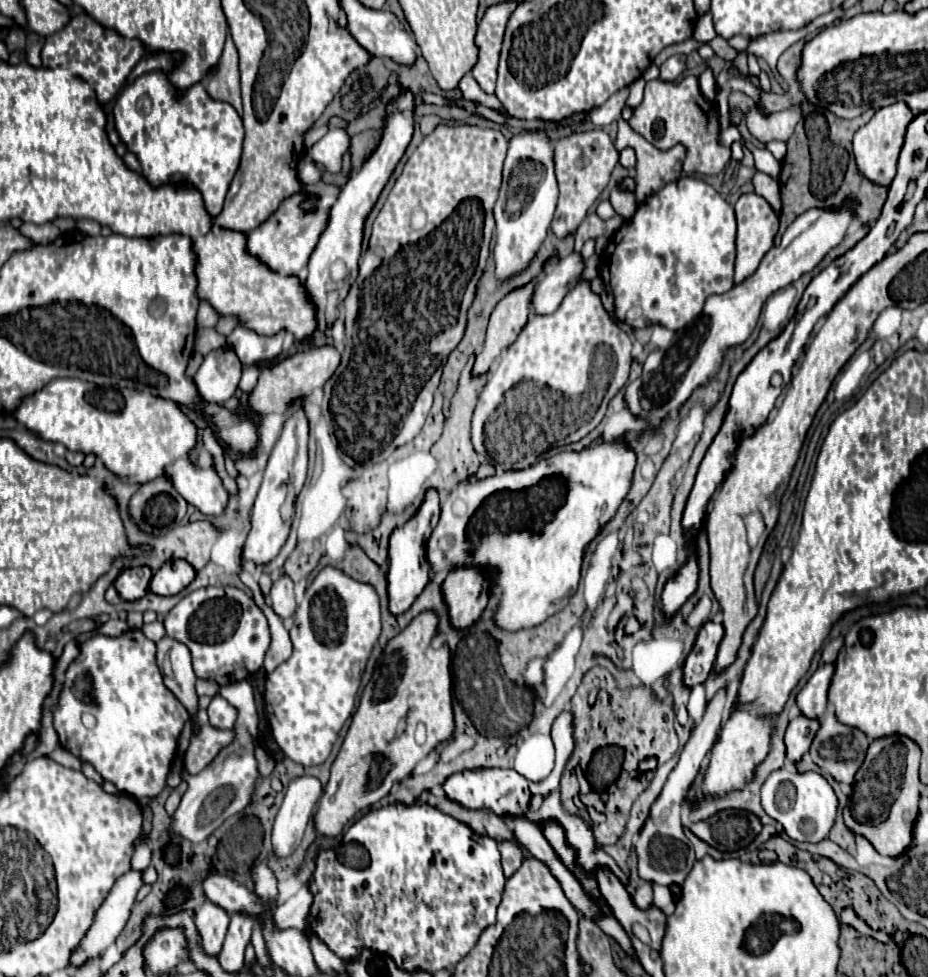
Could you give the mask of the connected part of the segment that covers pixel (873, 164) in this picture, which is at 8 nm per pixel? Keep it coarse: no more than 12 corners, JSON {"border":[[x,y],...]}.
{"border":[[886,105],[854,135],[860,173],[890,185],[912,111]]}

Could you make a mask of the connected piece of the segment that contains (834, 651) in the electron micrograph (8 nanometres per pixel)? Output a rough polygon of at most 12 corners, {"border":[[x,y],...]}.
{"border":[[842,637],[828,641],[822,649],[822,663],[834,663]]}

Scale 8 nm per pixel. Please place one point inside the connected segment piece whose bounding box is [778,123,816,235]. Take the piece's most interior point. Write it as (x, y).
(794, 179)

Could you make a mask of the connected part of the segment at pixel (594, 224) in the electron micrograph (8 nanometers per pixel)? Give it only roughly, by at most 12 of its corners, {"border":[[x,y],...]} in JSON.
{"border":[[588,215],[576,233],[576,251],[594,237],[612,237],[624,223],[620,215]]}

